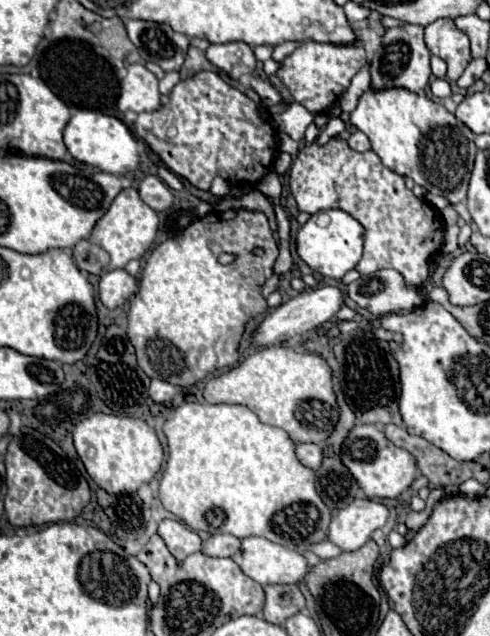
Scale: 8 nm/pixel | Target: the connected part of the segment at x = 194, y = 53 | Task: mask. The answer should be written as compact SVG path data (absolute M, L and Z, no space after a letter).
M190 47L190 51L188 51L188 57L186 57L186 61L184 61L184 73L188 73L188 77L192 77L192 75L196 75L196 73L200 73L200 71L214 71L216 67L206 59L206 55L200 51L200 49L196 49L196 47Z

